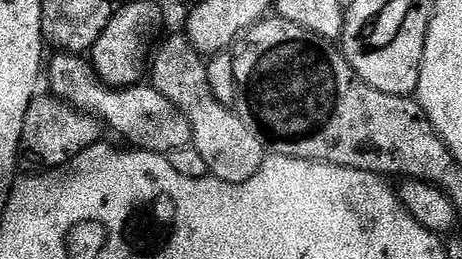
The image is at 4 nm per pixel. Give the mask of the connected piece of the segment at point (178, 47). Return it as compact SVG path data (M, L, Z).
M183 34L176 35L169 43L161 45L157 55L155 52L150 63L150 86L188 118L192 127L191 146L196 147L201 161L208 166L207 174L226 183L245 183L264 164L266 149L258 133L250 129L243 117L220 104L219 97L212 92L212 83L203 62L200 52L192 48L187 38Z

